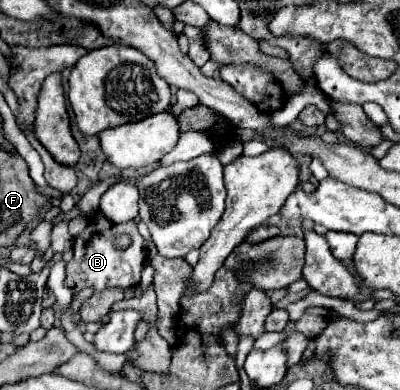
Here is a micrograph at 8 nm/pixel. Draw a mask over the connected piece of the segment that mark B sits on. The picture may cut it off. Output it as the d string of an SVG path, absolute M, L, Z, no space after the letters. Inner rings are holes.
M100 216L90 224L86 232L74 238L74 258L72 262L66 264L66 286L72 290L82 290L86 286L92 286L96 290L104 290L110 286L120 286L120 288L130 288L140 284L140 272L142 264L146 260L144 256L144 238L138 234L134 222L124 222L124 224L112 224L106 216ZM128 234L130 236L130 246L120 250L116 248L116 240Z

